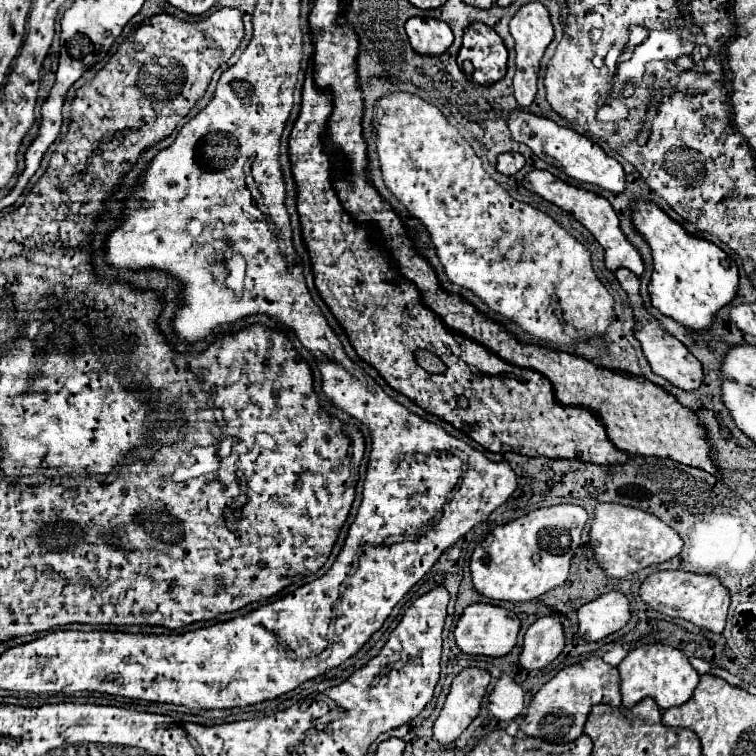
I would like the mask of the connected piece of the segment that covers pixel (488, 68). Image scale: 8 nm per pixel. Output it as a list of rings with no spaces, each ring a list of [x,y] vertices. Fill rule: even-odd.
[[[472,22],[464,30],[464,42],[458,52],[458,66],[472,62],[472,72],[468,74],[476,84],[494,84],[506,74],[508,52],[502,38],[486,24]]]

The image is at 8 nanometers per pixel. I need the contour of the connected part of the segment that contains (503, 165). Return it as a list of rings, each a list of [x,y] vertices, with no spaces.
[[[506,152],[506,154],[500,154],[500,156],[498,156],[496,170],[498,170],[500,174],[512,176],[512,174],[516,174],[516,172],[518,172],[522,166],[524,166],[524,156],[522,156],[522,154]]]

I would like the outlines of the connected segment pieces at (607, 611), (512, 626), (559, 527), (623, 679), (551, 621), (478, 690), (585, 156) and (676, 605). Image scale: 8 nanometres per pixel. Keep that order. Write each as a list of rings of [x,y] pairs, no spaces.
[[[618,590],[598,596],[596,600],[584,604],[578,610],[578,622],[580,622],[580,636],[584,640],[588,642],[604,640],[606,636],[618,632],[630,622],[628,598]]]
[[[472,604],[460,616],[454,630],[454,638],[456,638],[458,648],[464,654],[500,658],[500,656],[506,656],[516,646],[518,630],[520,630],[520,620],[514,612],[502,606],[492,606],[492,604]]]
[[[558,504],[538,508],[514,522],[496,526],[492,530],[490,544],[486,548],[478,546],[470,558],[470,572],[476,592],[492,600],[528,602],[564,584],[570,560],[582,544],[580,534],[586,518],[588,514],[582,506]]]
[[[652,644],[652,646],[640,646],[620,662],[620,694],[622,694],[622,706],[632,708],[644,698],[652,698],[660,710],[668,710],[674,706],[682,706],[690,700],[694,688],[698,686],[698,672],[690,666],[688,658],[678,652],[676,648],[664,646],[664,644]]]
[[[546,616],[538,618],[524,636],[520,664],[526,670],[546,668],[564,650],[564,630],[560,620]]]
[[[466,668],[456,676],[446,704],[434,722],[434,738],[440,744],[450,744],[460,738],[478,716],[488,684],[490,674],[482,668]]]
[[[520,108],[508,112],[508,128],[510,128],[510,134],[512,134],[512,138],[516,142],[526,144],[546,164],[550,164],[550,160],[554,160],[558,164],[558,168],[566,176],[570,176],[574,180],[580,180],[580,182],[588,182],[588,184],[600,186],[600,188],[610,190],[614,194],[624,190],[626,180],[624,180],[622,166],[614,158],[610,158],[596,142],[592,142],[586,136],[574,132],[572,128],[562,128],[556,122],[548,120],[548,118],[524,112]]]
[[[664,570],[648,576],[640,586],[640,598],[660,614],[682,618],[716,634],[724,630],[730,606],[730,592],[722,588],[716,576],[698,576],[682,570]]]

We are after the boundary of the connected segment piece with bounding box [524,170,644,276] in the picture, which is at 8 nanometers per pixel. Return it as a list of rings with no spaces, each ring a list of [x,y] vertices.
[[[532,170],[526,178],[524,178],[524,186],[530,190],[530,192],[536,192],[538,196],[542,196],[544,200],[560,206],[562,210],[566,212],[574,212],[574,218],[584,224],[592,234],[594,238],[600,242],[600,246],[604,248],[604,264],[610,272],[618,270],[618,268],[628,268],[630,272],[634,272],[636,276],[642,276],[644,272],[644,264],[642,264],[642,258],[638,256],[636,248],[626,240],[626,236],[622,234],[620,230],[620,222],[618,222],[618,216],[614,212],[614,208],[610,206],[610,202],[602,196],[598,196],[596,192],[588,192],[584,188],[576,188],[576,186],[570,186],[566,182],[562,182],[560,178],[556,178],[554,174],[550,174],[548,170]]]

